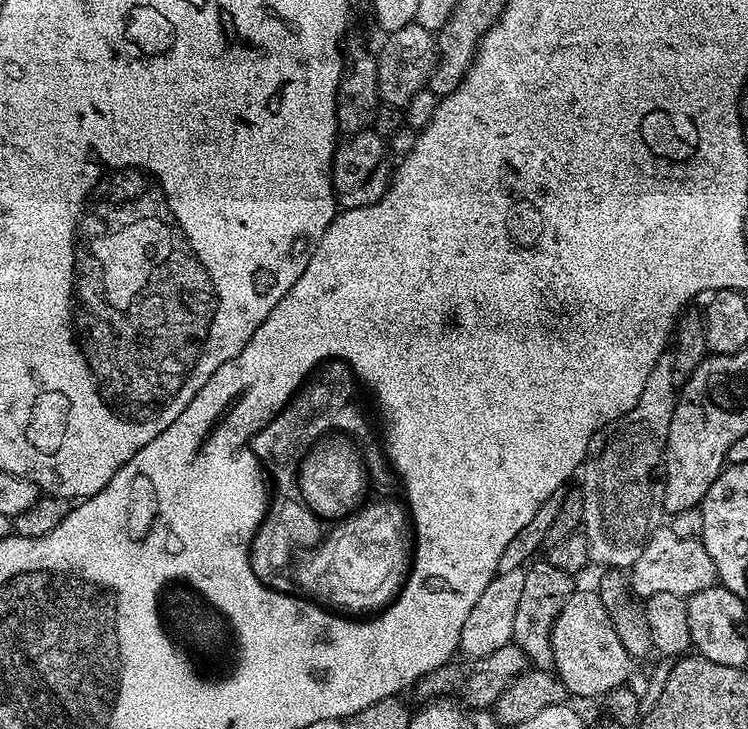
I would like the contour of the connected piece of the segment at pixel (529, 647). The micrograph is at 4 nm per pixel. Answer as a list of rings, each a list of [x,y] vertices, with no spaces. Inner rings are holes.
[[[544,558],[537,559],[524,568],[522,598],[518,602],[518,611],[514,614],[512,643],[524,651],[529,665],[537,669],[548,670],[553,667],[552,627],[562,606],[566,606],[566,602],[573,594],[572,580],[574,580],[573,573],[558,570],[558,566],[549,564]]]

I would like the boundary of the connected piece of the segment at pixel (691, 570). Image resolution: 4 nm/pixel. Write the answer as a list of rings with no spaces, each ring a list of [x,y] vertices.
[[[661,526],[652,531],[638,562],[630,569],[631,589],[637,597],[647,598],[654,594],[678,594],[690,597],[698,590],[711,588],[717,583],[716,567],[706,554],[706,546],[699,539],[678,538],[670,526]]]

